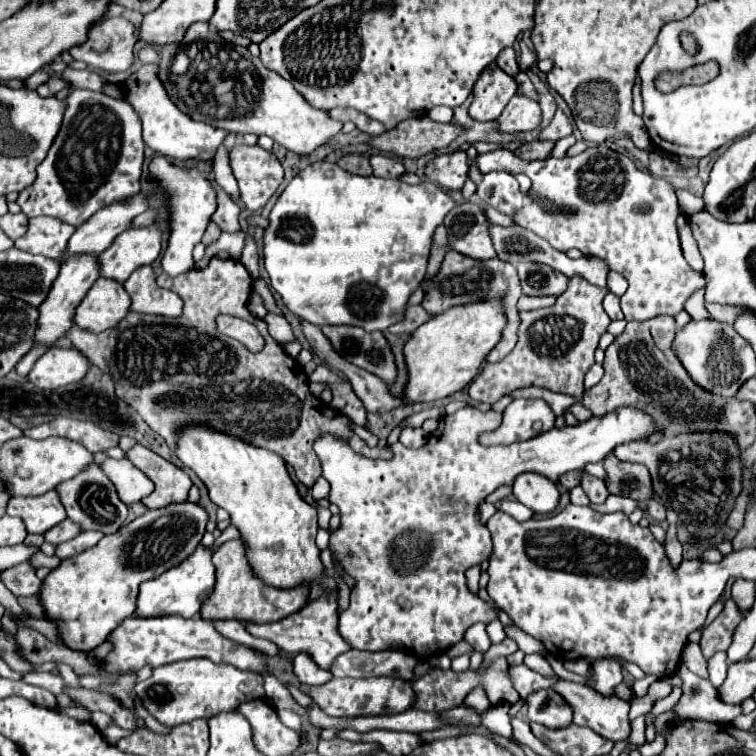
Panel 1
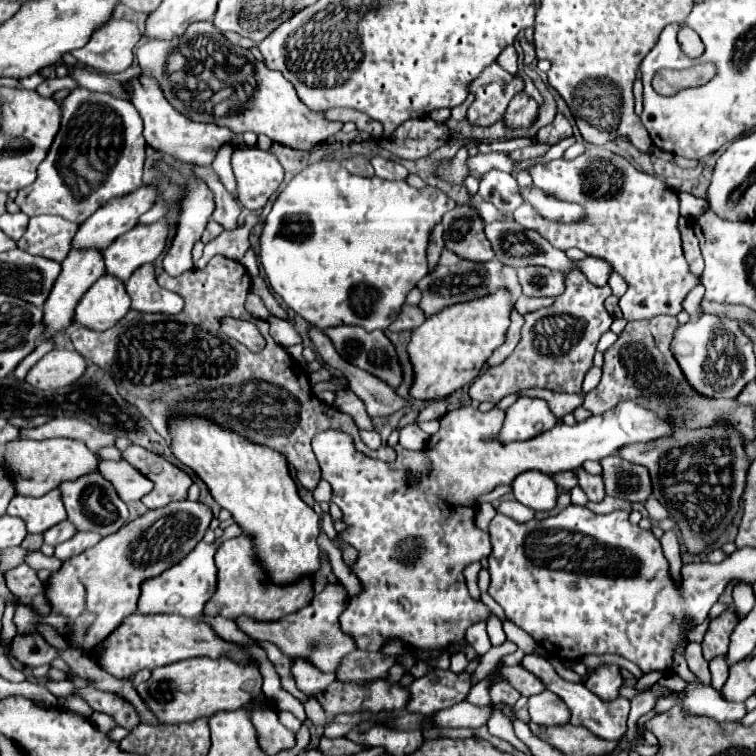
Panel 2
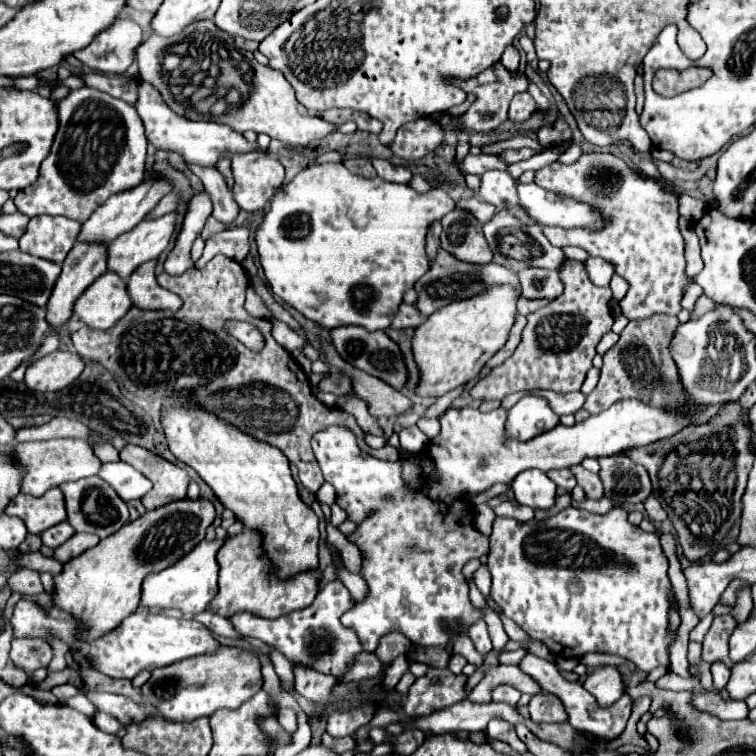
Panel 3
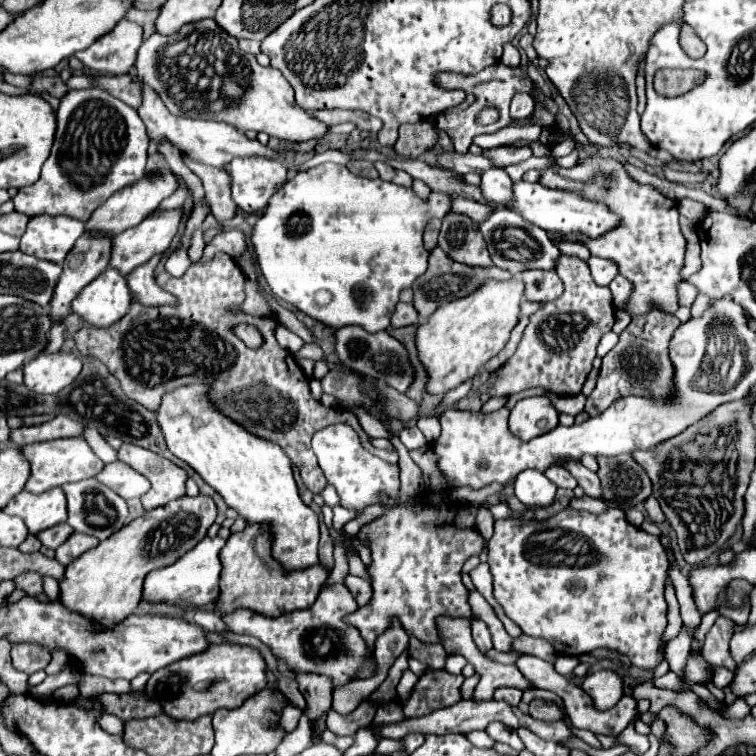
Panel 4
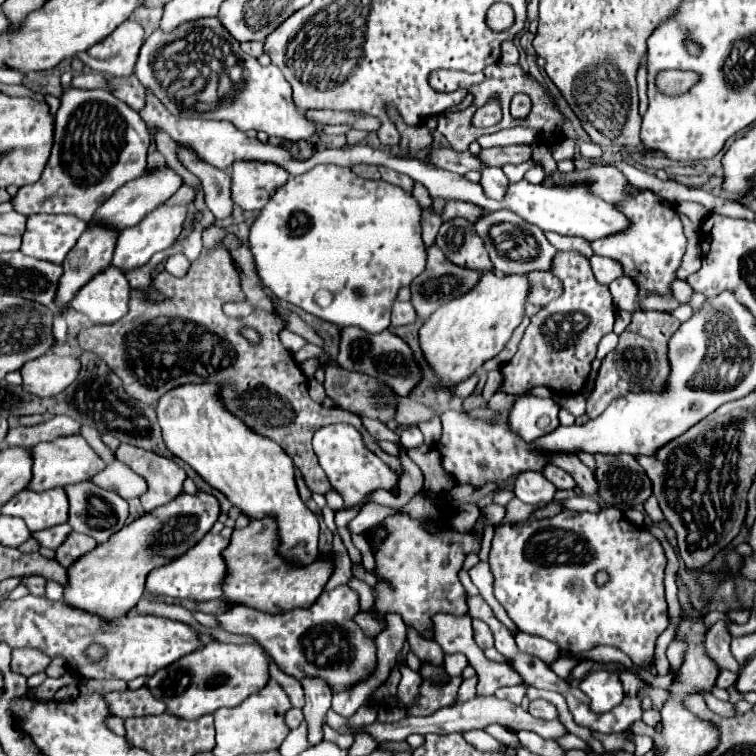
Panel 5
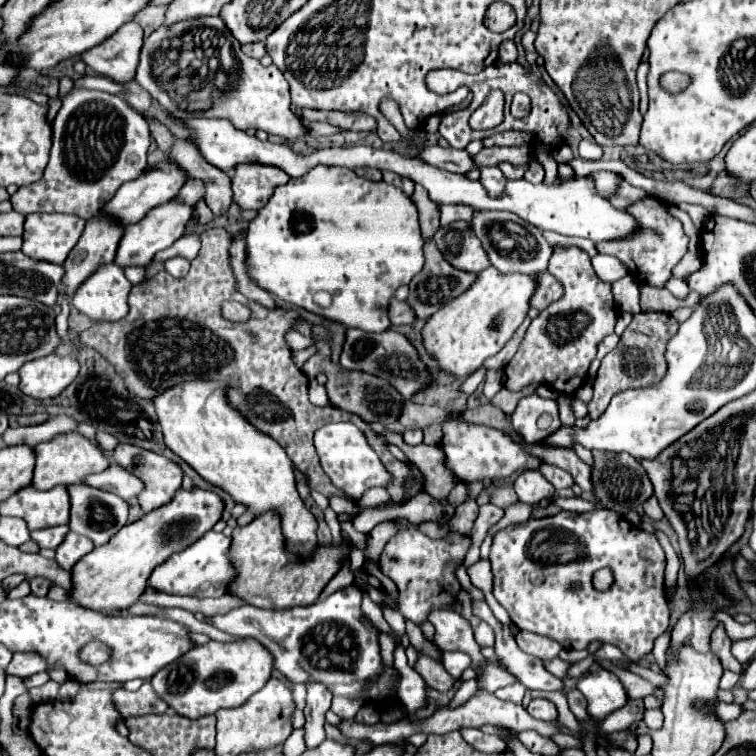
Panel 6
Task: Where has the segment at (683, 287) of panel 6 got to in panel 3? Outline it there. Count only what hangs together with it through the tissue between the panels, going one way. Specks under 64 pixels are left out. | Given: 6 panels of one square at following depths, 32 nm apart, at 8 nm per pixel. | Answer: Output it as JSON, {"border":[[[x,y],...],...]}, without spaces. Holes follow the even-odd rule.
{"border":[[[694,284],[694,288],[688,288],[688,292],[684,294],[684,300],[682,300],[682,308],[686,308],[688,312],[694,312],[694,306],[696,306],[696,300],[702,296],[702,288],[698,284]]]}

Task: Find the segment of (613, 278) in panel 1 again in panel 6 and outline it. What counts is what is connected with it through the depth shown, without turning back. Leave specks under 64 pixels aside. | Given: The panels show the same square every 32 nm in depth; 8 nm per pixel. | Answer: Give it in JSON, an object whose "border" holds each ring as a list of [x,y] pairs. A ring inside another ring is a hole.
{"border":[[[624,276],[624,278],[616,280],[612,284],[612,294],[614,294],[614,302],[618,304],[620,310],[630,312],[630,314],[640,312],[640,304],[638,304],[640,290],[638,290],[636,280],[632,280],[632,276]]]}

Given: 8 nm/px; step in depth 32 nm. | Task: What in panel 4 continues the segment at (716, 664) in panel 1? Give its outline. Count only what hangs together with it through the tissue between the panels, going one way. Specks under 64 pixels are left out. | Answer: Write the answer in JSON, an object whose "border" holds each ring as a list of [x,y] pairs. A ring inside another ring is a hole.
{"border":[[[716,666],[713,669],[714,673],[712,681],[714,686],[718,686],[718,688],[726,688],[726,686],[730,684],[730,680],[732,680],[732,672],[726,670],[726,668],[722,668],[722,666]]]}

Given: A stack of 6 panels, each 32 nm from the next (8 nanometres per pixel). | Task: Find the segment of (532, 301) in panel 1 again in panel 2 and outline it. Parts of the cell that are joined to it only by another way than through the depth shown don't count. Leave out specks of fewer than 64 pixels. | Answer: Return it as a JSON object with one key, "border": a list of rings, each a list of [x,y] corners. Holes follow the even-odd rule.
{"border":[[[520,296],[518,302],[516,302],[516,310],[520,314],[526,314],[526,312],[532,312],[532,310],[538,310],[538,308],[544,308],[544,306],[552,306],[554,304],[554,298],[528,298],[528,296]]]}

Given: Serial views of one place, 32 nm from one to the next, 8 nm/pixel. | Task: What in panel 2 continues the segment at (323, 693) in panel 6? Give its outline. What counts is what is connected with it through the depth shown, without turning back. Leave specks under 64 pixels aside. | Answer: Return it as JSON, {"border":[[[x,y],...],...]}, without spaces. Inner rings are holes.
{"border":[[[296,658],[292,662],[292,676],[296,678],[296,686],[308,696],[322,692],[334,680],[334,674],[326,674],[302,658]]]}

